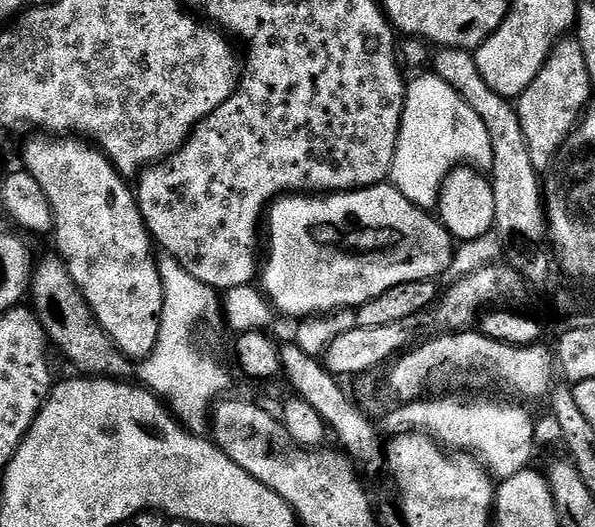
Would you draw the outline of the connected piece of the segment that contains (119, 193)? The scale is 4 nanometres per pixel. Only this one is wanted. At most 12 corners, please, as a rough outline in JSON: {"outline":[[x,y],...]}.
{"outline":[[31,135],[58,256],[119,351],[163,310],[136,194],[102,149]]}

